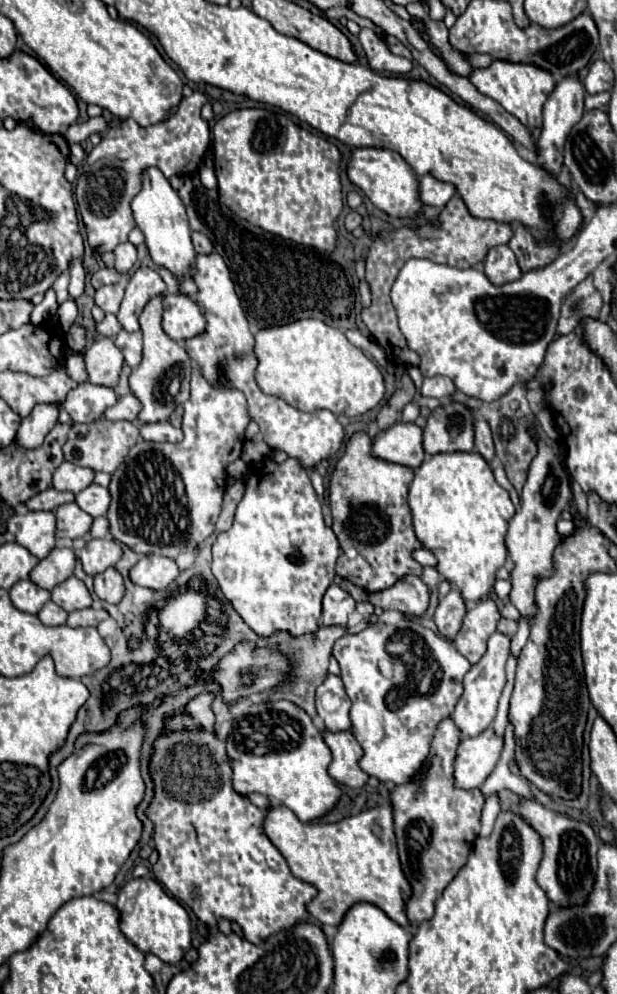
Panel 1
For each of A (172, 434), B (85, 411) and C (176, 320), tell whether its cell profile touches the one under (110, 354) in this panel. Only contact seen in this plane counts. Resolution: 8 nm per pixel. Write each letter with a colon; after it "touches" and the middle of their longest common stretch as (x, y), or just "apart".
A: apart
B: touches (100, 385)
C: apart

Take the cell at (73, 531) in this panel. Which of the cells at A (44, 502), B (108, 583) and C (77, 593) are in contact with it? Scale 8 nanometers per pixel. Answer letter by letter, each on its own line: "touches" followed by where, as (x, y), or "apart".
A: touches (62, 504)
B: apart
C: apart

